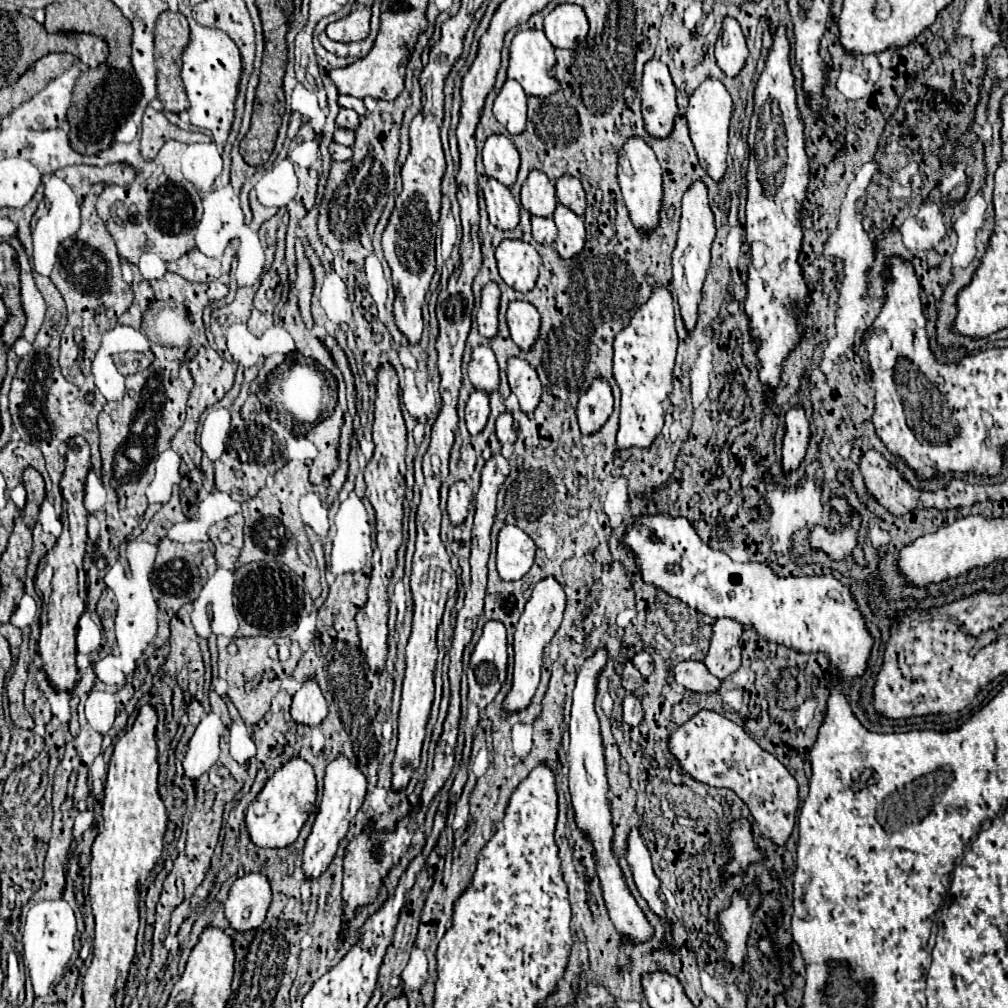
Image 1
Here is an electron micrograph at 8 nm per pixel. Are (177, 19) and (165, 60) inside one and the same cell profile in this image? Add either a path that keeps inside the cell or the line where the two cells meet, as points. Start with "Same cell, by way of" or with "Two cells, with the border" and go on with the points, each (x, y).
Same cell, by way of (175, 41)

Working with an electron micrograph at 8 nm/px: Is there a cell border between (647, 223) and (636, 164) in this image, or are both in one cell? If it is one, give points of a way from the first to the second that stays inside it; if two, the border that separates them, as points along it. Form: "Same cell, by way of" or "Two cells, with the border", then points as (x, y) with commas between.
Same cell, by way of (642, 194)

